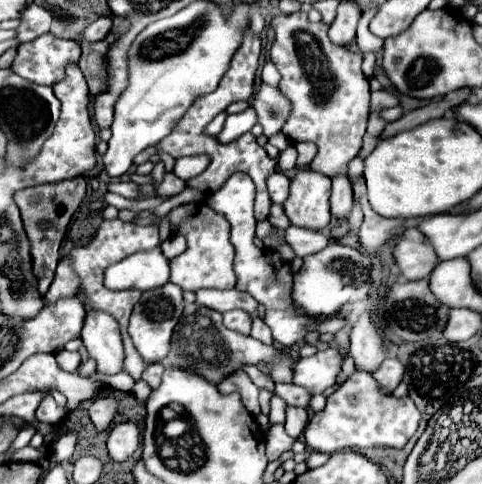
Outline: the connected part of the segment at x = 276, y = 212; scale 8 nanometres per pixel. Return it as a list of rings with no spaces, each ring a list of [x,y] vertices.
[[[273,205],[273,207],[271,207],[271,215],[269,215],[269,221],[271,221],[271,225],[275,225],[275,227],[279,227],[279,229],[287,229],[287,227],[291,225],[281,205]]]

